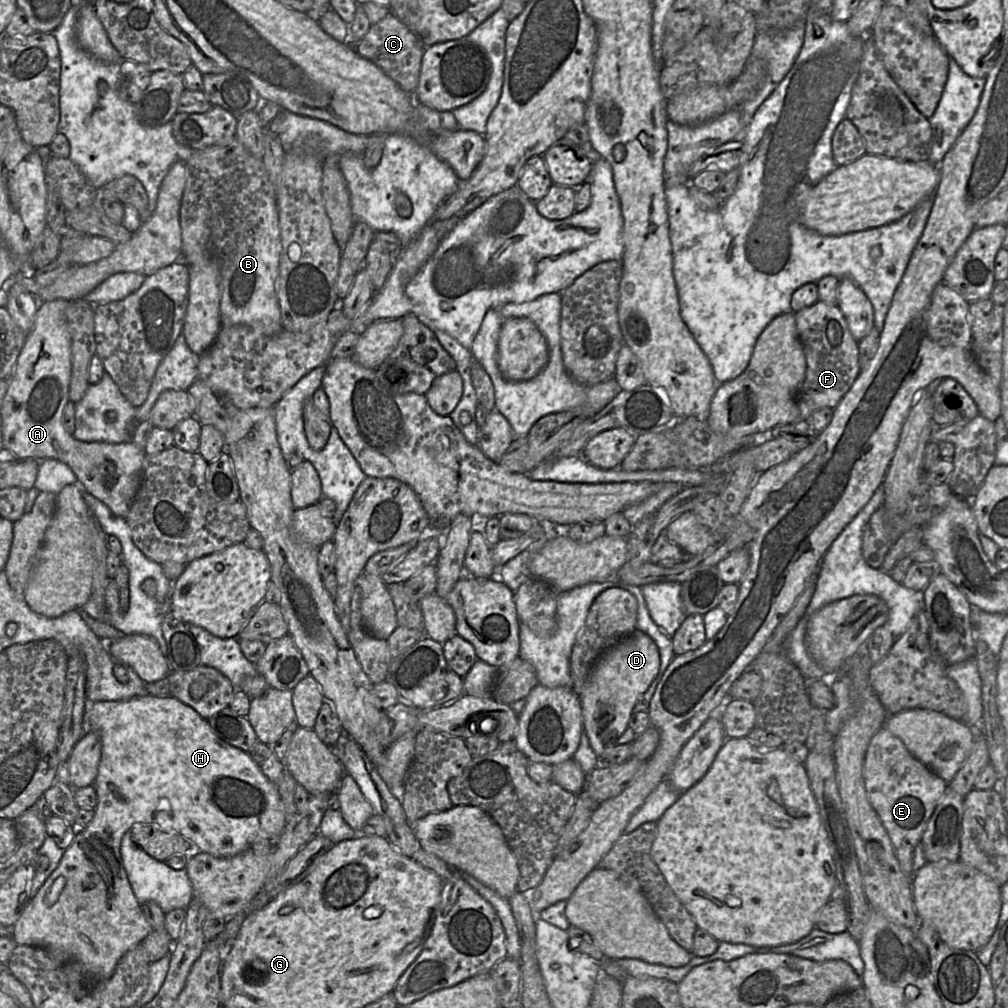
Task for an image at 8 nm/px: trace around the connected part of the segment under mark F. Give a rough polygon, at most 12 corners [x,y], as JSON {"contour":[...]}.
{"contour":[[836,304],[795,312],[807,369],[801,421],[834,409],[860,373]]}

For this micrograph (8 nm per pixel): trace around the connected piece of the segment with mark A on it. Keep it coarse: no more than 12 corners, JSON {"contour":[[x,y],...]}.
{"contour":[[69,301],[41,302],[1,408],[3,448],[67,464],[126,518],[145,448],[63,425]]}

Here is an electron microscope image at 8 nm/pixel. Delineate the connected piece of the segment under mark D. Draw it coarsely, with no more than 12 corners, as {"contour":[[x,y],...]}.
{"contour":[[636,629],[605,650],[580,694],[600,764],[658,675]]}

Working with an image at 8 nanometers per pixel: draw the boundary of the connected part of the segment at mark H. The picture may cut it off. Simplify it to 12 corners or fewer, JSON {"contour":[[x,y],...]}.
{"contour":[[172,695],[87,701],[93,819],[12,928],[109,978],[153,930],[133,825],[232,857],[277,785]]}

